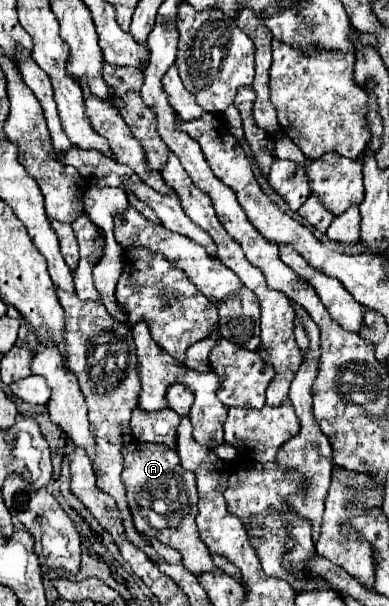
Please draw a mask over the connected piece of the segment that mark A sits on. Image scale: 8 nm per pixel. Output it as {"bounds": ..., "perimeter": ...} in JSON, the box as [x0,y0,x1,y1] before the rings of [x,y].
{"bounds":[122,441,214,575],"perimeter":[[[130,441],[130,445],[122,447],[122,465],[124,465],[122,483],[128,493],[128,507],[136,529],[176,549],[182,555],[184,567],[194,575],[212,571],[214,563],[210,551],[206,549],[206,545],[202,545],[194,523],[196,517],[194,473],[182,469],[178,453],[166,449],[166,445]]]}

